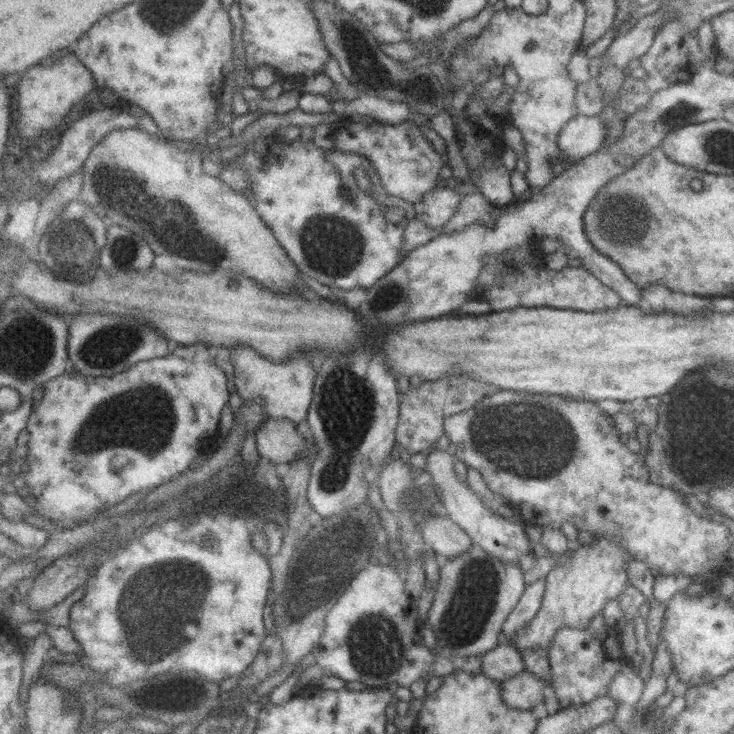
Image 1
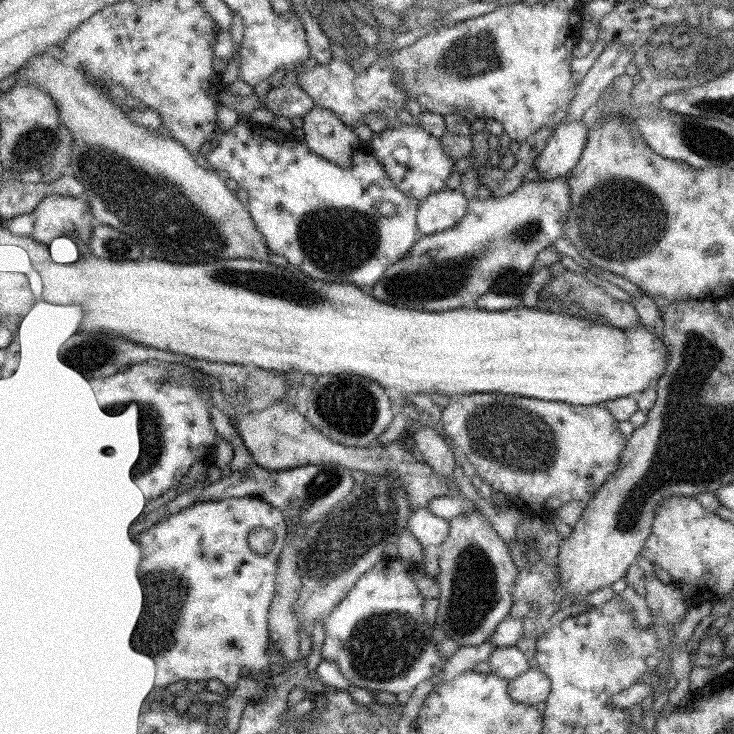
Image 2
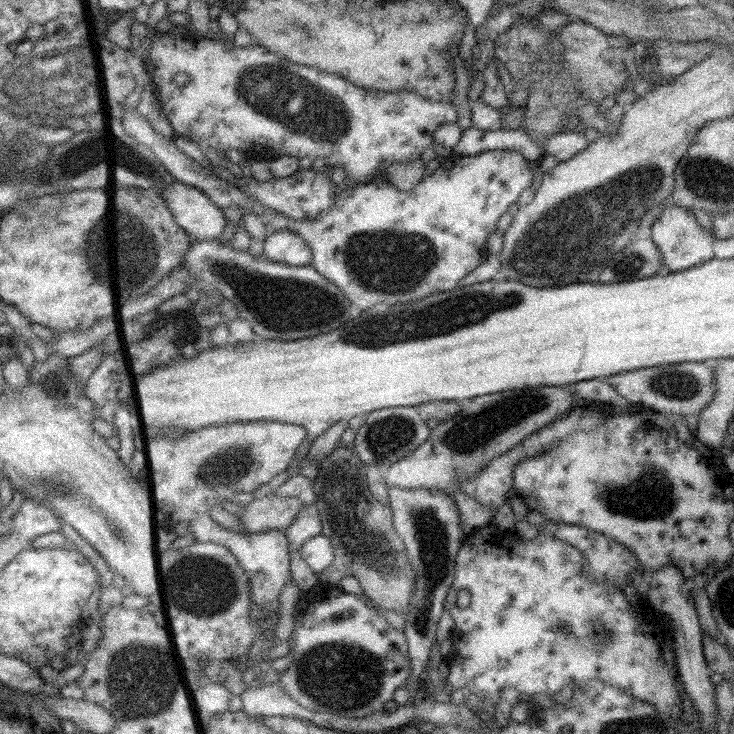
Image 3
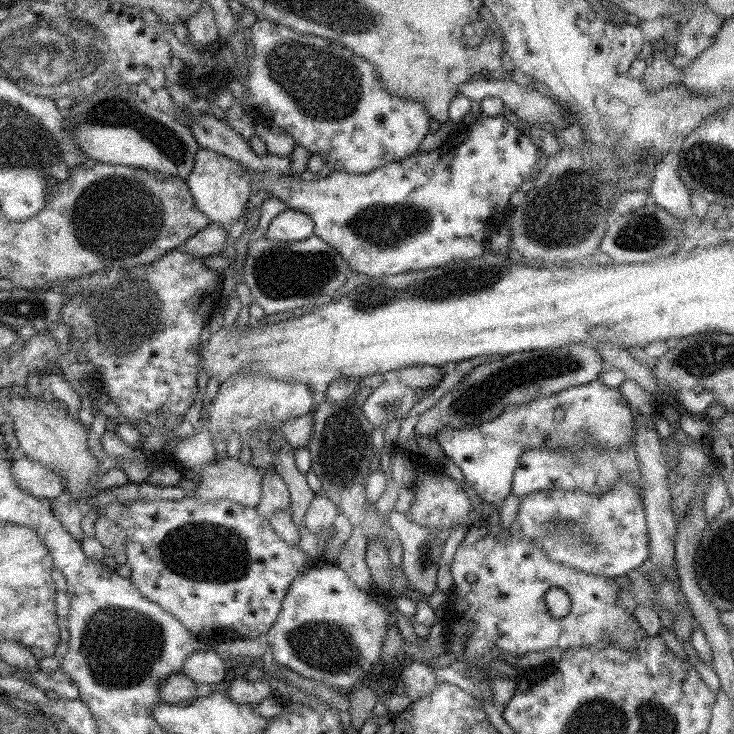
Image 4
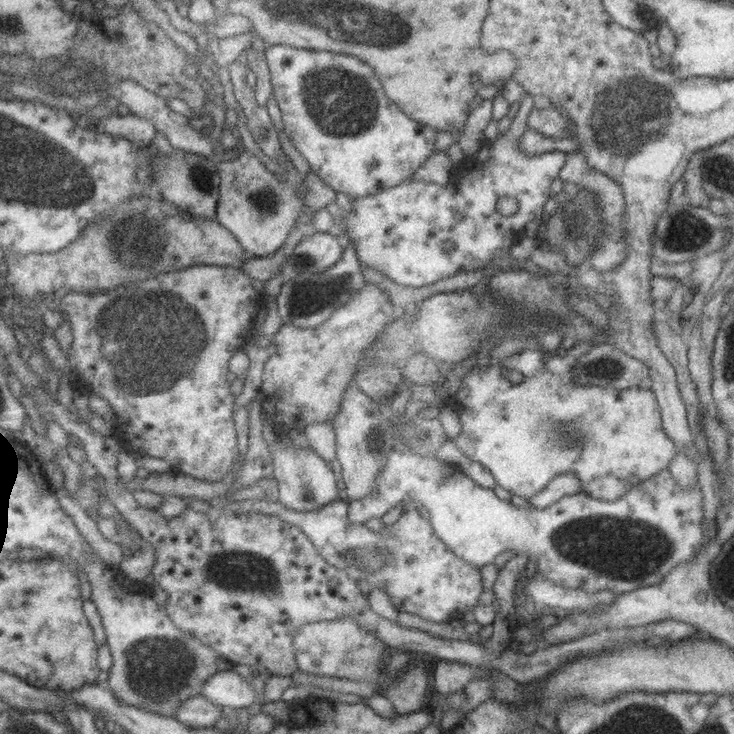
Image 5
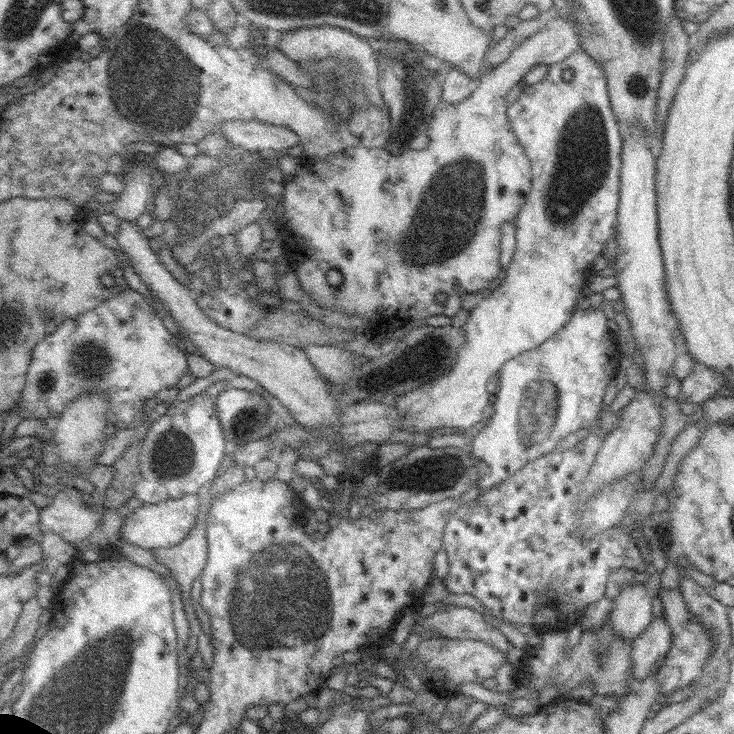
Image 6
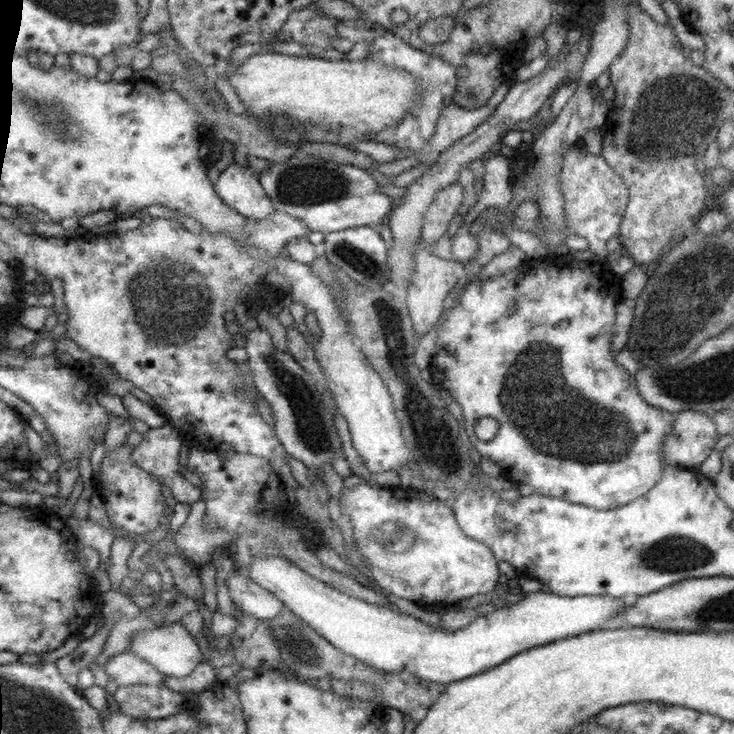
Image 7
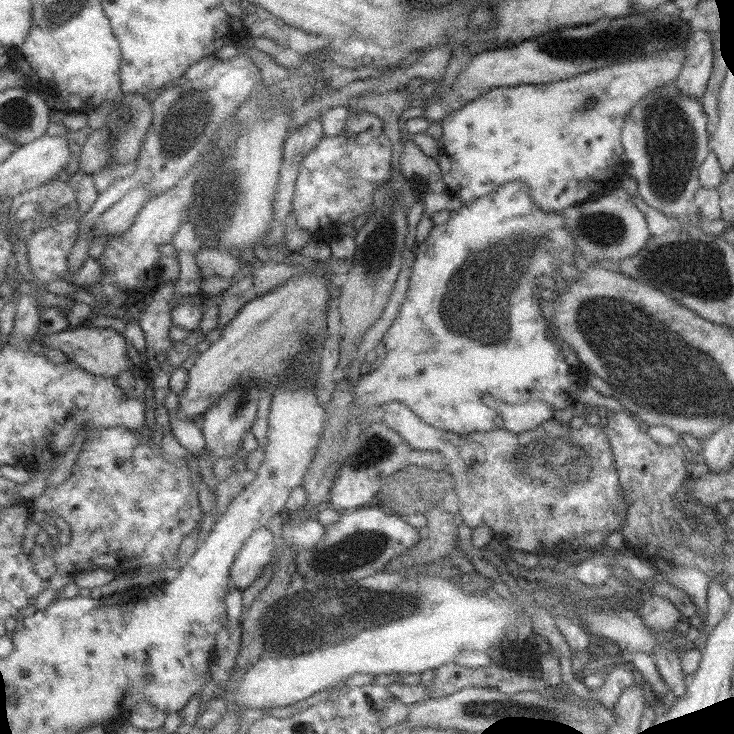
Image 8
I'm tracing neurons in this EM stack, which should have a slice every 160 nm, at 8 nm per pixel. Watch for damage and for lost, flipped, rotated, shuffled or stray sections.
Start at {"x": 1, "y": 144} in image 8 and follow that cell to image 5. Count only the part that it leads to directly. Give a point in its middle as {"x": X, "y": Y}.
{"x": 198, "y": 712}

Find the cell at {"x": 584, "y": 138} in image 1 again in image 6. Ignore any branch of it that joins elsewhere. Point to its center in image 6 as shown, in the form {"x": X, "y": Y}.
{"x": 183, "y": 451}

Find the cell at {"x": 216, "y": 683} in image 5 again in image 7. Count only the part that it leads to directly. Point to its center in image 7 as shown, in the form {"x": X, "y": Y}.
{"x": 171, "y": 650}

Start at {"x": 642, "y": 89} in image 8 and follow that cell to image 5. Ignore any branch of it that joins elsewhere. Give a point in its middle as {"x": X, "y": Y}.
{"x": 591, "y": 545}

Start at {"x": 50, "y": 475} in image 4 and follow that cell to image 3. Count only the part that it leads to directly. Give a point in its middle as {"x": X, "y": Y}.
{"x": 33, "y": 520}

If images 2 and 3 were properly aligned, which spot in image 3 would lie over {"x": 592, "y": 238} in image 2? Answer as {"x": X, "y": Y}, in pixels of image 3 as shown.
{"x": 132, "y": 273}

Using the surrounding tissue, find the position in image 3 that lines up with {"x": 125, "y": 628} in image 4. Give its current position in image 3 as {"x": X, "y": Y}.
{"x": 150, "y": 659}

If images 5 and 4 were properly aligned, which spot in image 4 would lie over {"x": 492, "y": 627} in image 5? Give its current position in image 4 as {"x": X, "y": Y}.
{"x": 456, "y": 616}

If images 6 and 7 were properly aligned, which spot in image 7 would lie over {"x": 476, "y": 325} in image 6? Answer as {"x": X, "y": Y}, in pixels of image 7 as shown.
{"x": 464, "y": 466}

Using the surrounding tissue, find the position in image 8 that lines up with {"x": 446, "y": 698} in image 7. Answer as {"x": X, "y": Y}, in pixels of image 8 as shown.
{"x": 311, "y": 34}

